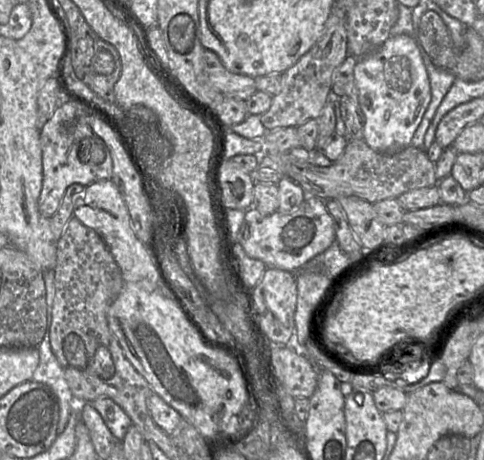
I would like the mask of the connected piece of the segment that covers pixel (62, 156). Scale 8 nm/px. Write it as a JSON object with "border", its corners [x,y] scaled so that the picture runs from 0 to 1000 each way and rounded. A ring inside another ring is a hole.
{"border":[[[149,213],[122,230],[110,252],[83,283],[83,313],[87,326],[89,393],[79,433],[79,454],[85,467],[105,474],[122,452],[136,411],[149,400],[182,404],[205,391],[227,391],[231,385],[233,348],[223,330],[223,313],[238,339],[246,343],[281,343],[277,293],[269,270],[252,272],[250,263],[231,252],[205,243],[186,222]]]}

